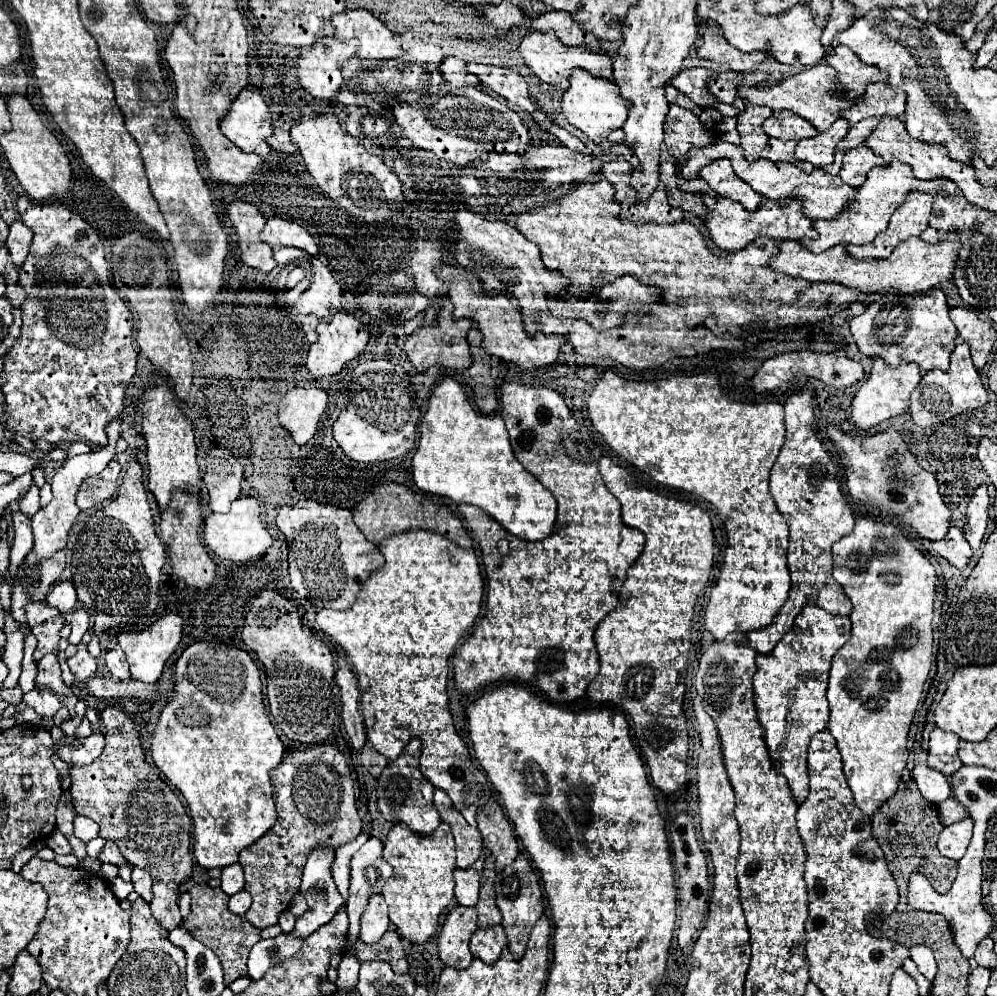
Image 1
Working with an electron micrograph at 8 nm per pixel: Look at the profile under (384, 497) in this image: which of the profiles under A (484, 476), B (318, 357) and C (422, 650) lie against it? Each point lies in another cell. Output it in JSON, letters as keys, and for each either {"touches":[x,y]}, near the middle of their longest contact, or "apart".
{"A":{"touches":[428,494]},"B":"apart","C":{"touches":[432,532]}}

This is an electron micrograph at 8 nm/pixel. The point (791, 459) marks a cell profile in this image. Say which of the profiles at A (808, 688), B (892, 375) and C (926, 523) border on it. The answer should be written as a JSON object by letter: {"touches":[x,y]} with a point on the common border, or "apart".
{"A":{"touches":[794,621]},"B":{"touches":[849,406]},"C":{"touches":[833,424]}}

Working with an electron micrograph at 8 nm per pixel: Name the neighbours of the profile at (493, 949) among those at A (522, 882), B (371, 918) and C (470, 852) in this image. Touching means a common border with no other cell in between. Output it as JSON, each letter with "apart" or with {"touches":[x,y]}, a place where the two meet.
{"A":{"touches":[505,935]},"B":"apart","C":"apart"}

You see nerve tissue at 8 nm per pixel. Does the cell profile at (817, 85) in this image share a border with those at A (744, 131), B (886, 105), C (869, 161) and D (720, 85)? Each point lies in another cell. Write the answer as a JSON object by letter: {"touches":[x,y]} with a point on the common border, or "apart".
{"A":{"touches":[760,105]},"B":{"touches":[846,109]},"C":"apart","D":{"touches":[744,85]}}

